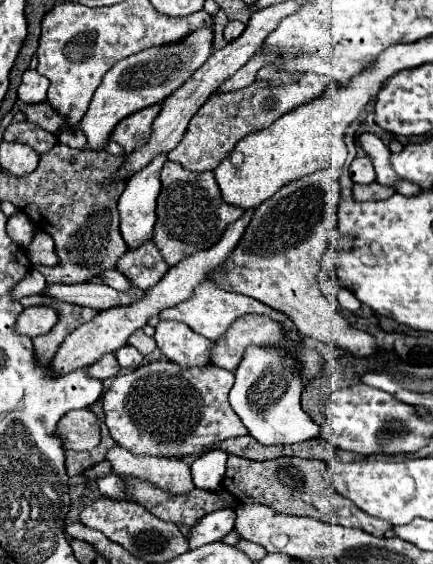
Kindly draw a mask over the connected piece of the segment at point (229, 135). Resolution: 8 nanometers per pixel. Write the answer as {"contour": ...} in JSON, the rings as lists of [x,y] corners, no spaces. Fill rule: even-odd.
{"contour":[[[304,73],[292,85],[276,87],[270,85],[268,81],[256,81],[250,87],[236,93],[212,93],[210,99],[190,119],[184,139],[168,153],[168,159],[180,163],[188,171],[196,171],[196,173],[214,171],[242,137],[260,131],[262,127],[266,129],[284,113],[290,113],[292,109],[318,99],[326,87],[332,89],[338,85],[340,83],[334,81],[332,77]]]}

